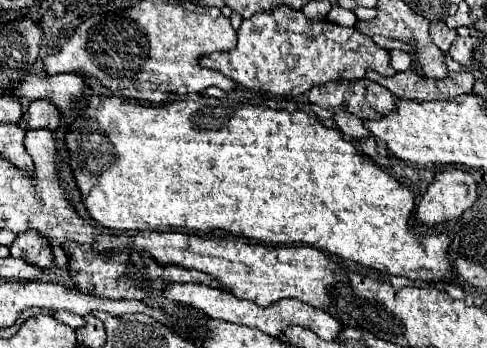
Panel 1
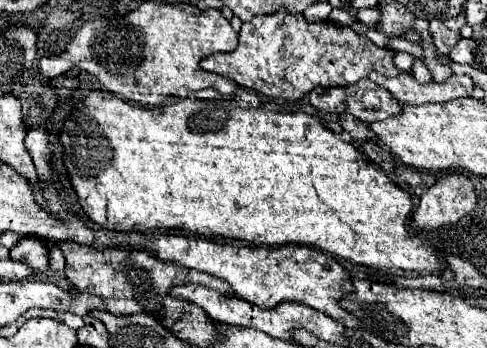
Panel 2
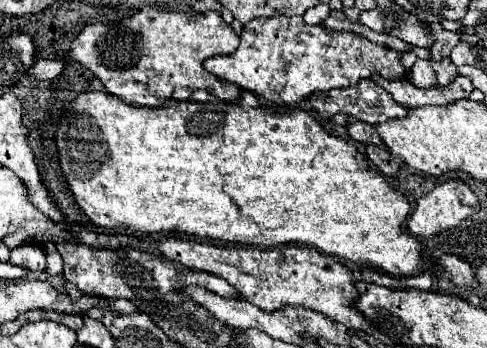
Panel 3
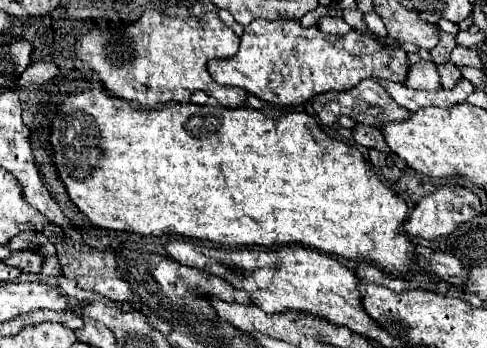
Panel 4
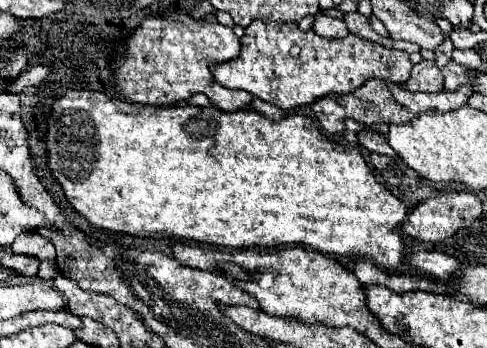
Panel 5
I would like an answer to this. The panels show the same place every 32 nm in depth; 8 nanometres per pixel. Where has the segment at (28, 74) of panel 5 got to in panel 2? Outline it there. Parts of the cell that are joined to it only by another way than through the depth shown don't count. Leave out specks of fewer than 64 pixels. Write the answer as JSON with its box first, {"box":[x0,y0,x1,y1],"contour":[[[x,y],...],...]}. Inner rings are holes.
{"box":[38,2,238,106],"contour":[[[144,2],[134,10],[132,14],[124,18],[96,18],[92,22],[86,22],[80,32],[72,38],[66,52],[60,56],[40,58],[38,62],[38,74],[46,80],[52,80],[64,72],[68,72],[72,66],[78,66],[90,74],[94,74],[108,92],[120,96],[128,102],[148,104],[148,106],[160,106],[160,102],[166,96],[178,96],[188,98],[196,90],[202,88],[214,88],[222,92],[224,96],[232,96],[236,92],[236,86],[232,80],[224,80],[224,76],[216,76],[212,72],[206,72],[200,68],[200,60],[204,60],[210,54],[216,52],[232,52],[238,46],[238,34],[232,30],[230,22],[220,14],[220,10],[207,9],[199,14],[188,14],[180,10],[178,6],[168,6],[160,2]]]}

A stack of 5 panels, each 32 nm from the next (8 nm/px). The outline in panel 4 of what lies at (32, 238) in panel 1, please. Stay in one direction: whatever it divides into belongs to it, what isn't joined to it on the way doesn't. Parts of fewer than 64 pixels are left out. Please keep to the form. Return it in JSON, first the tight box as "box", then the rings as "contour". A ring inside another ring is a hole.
{"box":[2,250,42,274],"contour":[[[32,250],[12,252],[12,254],[10,254],[8,258],[4,258],[2,262],[8,264],[8,266],[14,266],[14,268],[26,272],[26,274],[36,274],[36,272],[40,272],[40,268],[42,268],[42,258],[40,258],[36,252],[32,252]]]}

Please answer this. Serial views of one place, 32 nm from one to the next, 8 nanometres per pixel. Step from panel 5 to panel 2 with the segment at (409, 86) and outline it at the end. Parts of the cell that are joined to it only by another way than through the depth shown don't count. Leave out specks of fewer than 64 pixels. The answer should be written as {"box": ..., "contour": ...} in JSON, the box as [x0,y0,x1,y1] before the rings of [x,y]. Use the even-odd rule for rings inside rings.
{"box":[411,60,432,84],"contour":[[[416,60],[416,62],[414,62],[411,73],[414,78],[416,78],[418,84],[428,84],[428,82],[432,82],[432,74],[430,74],[430,70],[426,68],[426,64],[424,64],[422,60]]]}

